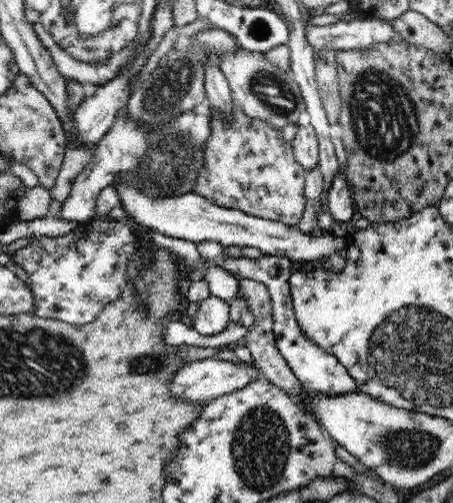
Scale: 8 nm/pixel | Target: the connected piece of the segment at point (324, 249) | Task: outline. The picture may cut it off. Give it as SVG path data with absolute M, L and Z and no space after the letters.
M119 181L117 191L121 207L133 218L134 223L164 236L187 240L195 244L202 241L215 241L223 247L253 247L265 255L282 256L294 260L325 260L339 250L348 248L348 238L327 234L326 236L305 235L297 226L288 226L273 220L250 216L231 208L215 205L211 199L193 192L172 197L148 197L143 191Z

